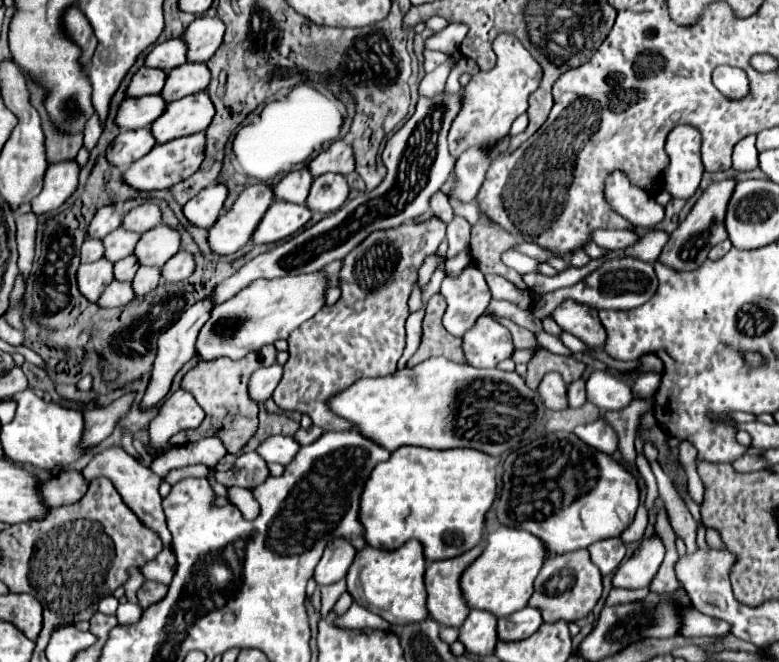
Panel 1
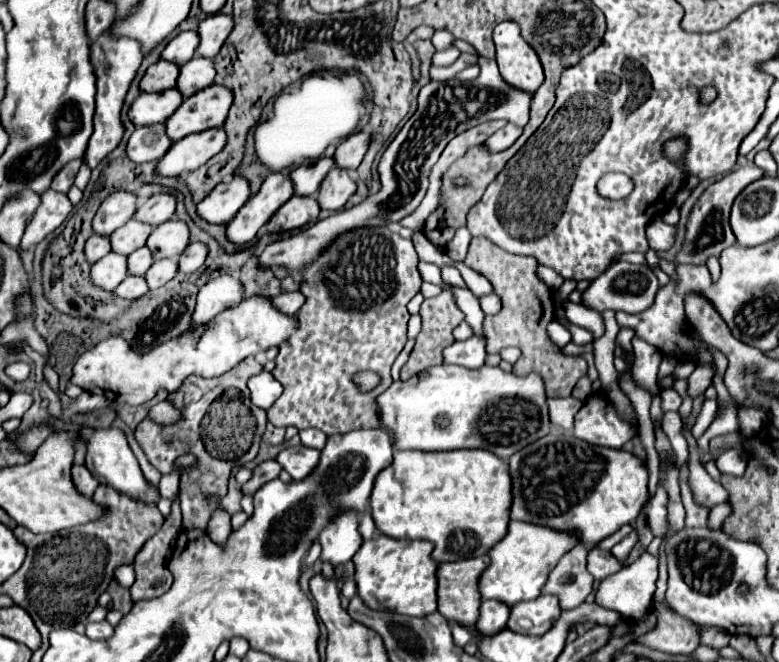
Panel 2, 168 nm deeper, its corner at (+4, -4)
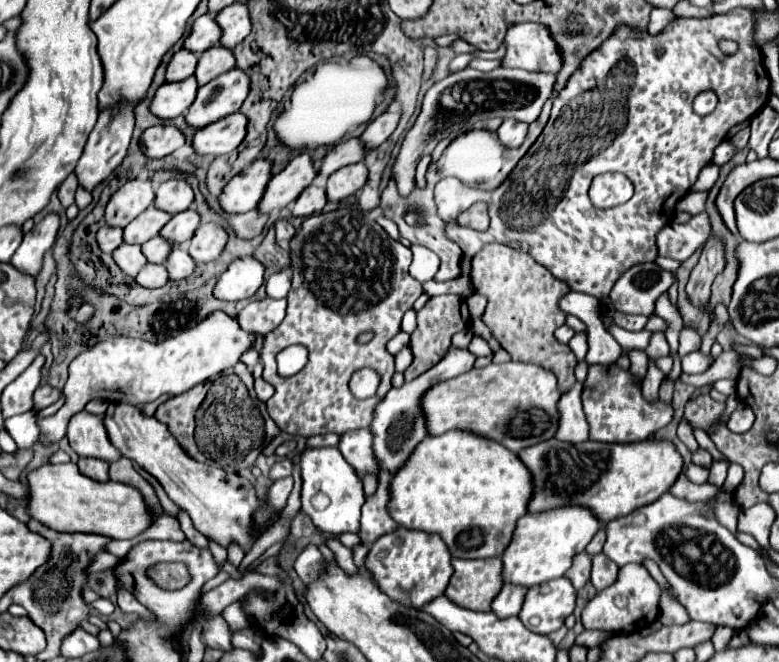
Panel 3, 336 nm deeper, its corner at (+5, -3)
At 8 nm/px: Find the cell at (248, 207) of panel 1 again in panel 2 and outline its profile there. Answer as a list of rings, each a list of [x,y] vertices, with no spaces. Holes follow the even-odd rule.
[[[270,174],[256,196],[252,196],[232,218],[230,224],[226,224],[226,238],[236,244],[244,246],[248,244],[256,232],[270,220],[270,216],[292,196],[292,184],[286,174]]]

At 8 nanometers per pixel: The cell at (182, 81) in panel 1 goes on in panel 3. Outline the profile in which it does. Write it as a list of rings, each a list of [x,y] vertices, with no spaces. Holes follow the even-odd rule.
[[[217,45],[217,47],[211,47],[199,55],[195,77],[197,77],[199,85],[205,85],[211,79],[219,77],[221,73],[229,71],[231,67],[235,67],[233,51],[223,47],[223,45]]]

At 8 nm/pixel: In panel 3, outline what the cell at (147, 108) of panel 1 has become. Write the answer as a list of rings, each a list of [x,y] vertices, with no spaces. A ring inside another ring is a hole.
[[[187,77],[177,83],[165,83],[157,89],[151,111],[159,119],[175,119],[177,115],[187,113],[191,103],[195,101],[195,93],[199,89],[199,83],[193,77]]]

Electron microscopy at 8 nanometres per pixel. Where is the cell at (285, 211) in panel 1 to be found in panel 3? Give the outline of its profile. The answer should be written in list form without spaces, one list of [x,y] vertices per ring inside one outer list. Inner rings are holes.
[[[309,185],[293,203],[291,213],[295,217],[309,217],[313,213],[319,213],[323,207],[325,207],[325,189],[317,185]]]

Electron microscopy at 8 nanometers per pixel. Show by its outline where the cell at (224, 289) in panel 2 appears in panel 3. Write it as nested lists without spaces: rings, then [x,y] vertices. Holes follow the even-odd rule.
[[[243,257],[229,265],[215,285],[215,297],[223,301],[241,301],[255,295],[263,285],[265,267],[255,257]]]

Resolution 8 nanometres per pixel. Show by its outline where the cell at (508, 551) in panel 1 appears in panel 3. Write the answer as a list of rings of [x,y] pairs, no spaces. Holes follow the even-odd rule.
[[[567,505],[563,509],[549,509],[547,513],[527,513],[517,521],[511,545],[503,553],[503,579],[517,585],[541,585],[555,577],[563,577],[577,553],[585,551],[587,543],[599,531],[599,519],[591,509],[581,505]]]

